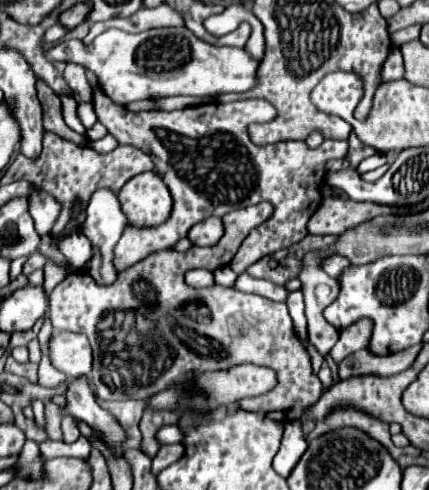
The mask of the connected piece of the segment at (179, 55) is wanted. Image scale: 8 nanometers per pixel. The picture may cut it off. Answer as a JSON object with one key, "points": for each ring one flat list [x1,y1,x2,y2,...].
{"points":[[166,27,166,29,150,29,138,35,124,33,120,29,108,29,98,35,90,45,84,45,80,39,64,39,54,47,44,51,50,61,74,61,82,67,92,69,98,75,98,83,102,91,118,105,128,105,132,101,150,99,154,95,192,95,192,97,214,97,220,93,244,93,254,87,254,73,258,61,254,61,244,49,236,47,214,47,202,39,198,39,186,27]]}

